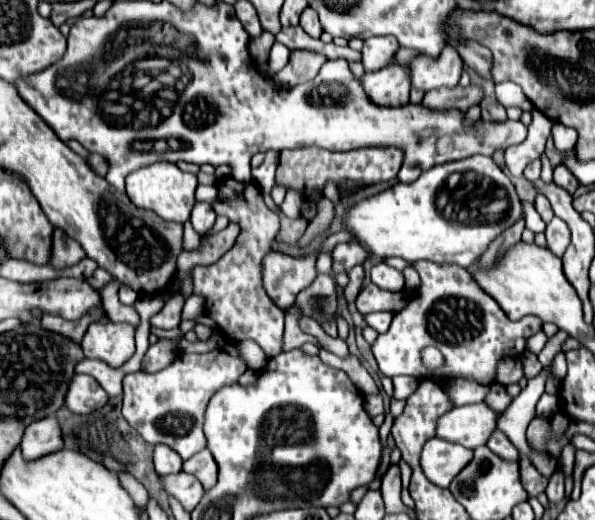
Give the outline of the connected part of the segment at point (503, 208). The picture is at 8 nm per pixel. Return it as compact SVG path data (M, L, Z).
M473 155L469 159L443 163L439 167L433 167L425 171L415 183L395 183L393 187L365 197L353 207L349 207L343 215L345 229L355 237L357 243L367 247L373 255L381 259L389 257L403 257L409 263L419 259L429 259L435 263L457 263L461 267L473 265L479 255L485 253L489 243L503 233L507 227L511 227L521 217L521 201L517 197L517 191L509 177L497 167L497 163L491 157L485 155Z

